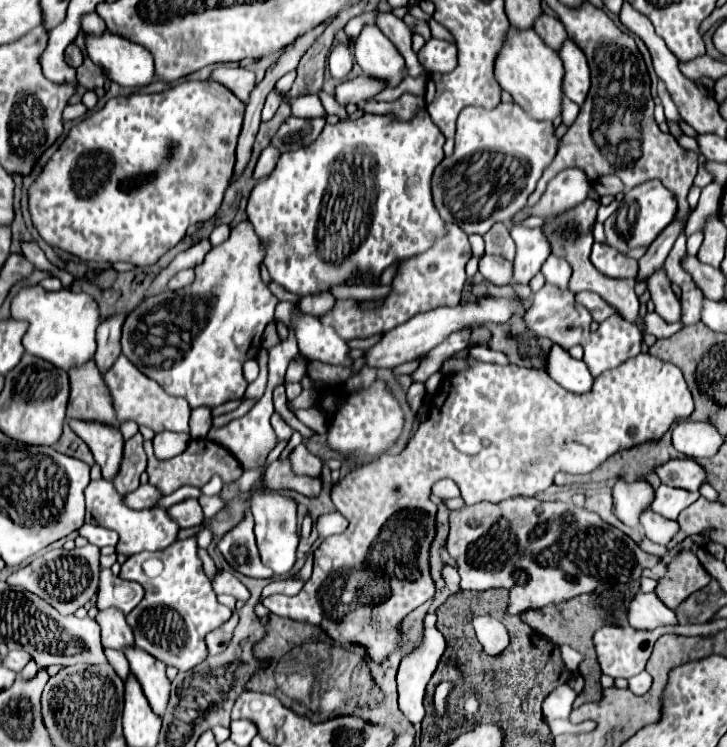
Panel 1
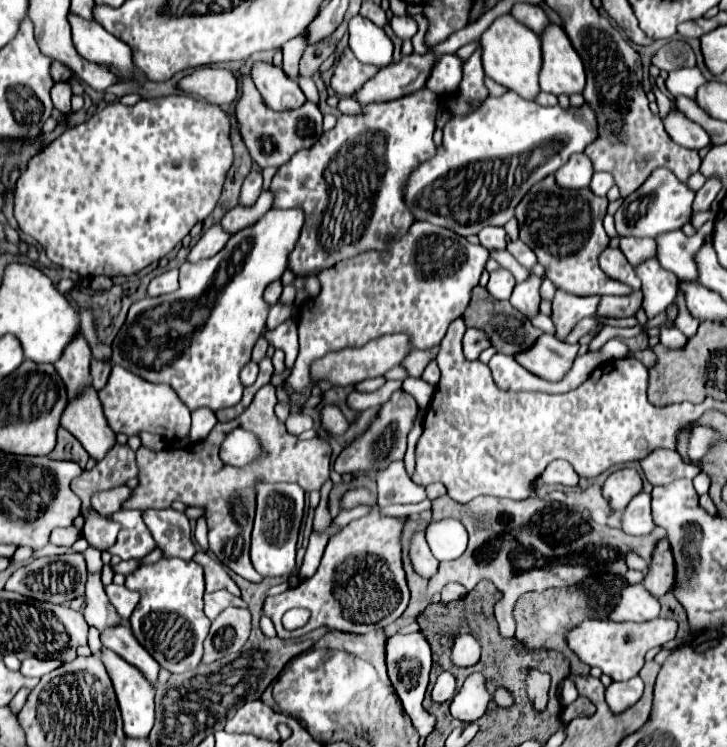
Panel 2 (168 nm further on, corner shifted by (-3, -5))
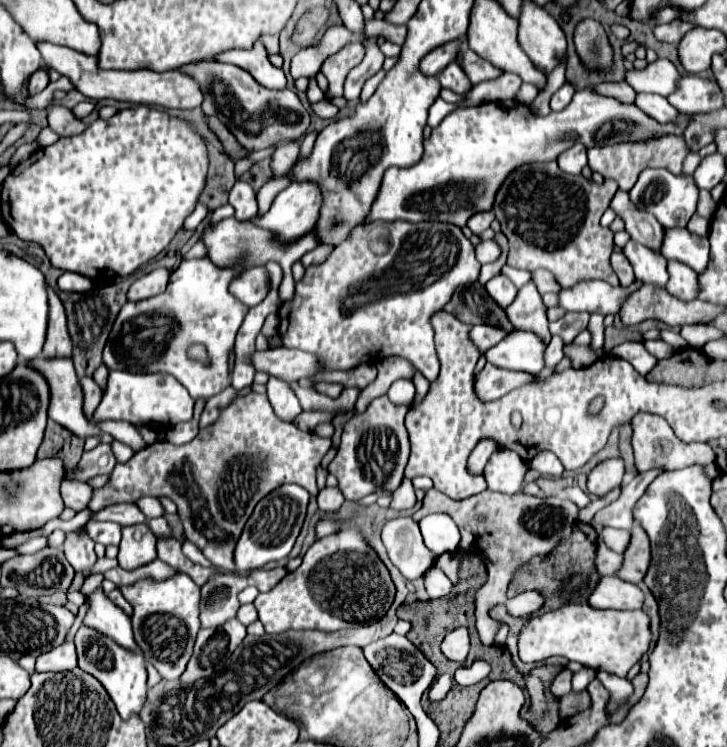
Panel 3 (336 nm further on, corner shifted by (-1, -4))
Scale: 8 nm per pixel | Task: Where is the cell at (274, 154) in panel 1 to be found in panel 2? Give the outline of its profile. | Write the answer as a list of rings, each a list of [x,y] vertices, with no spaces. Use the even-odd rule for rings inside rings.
[[[251,171],[251,173],[245,177],[245,181],[243,181],[241,195],[239,195],[239,205],[241,205],[241,207],[251,207],[251,205],[255,205],[261,189],[263,189],[261,173]]]

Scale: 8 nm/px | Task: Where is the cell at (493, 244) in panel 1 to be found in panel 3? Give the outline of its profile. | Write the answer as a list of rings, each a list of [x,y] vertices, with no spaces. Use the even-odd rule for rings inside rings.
[[[479,212],[479,214],[475,214],[469,222],[467,222],[467,226],[471,228],[471,232],[473,234],[481,234],[481,232],[485,232],[487,228],[491,228],[491,222],[495,220],[495,214],[491,214],[491,212]]]

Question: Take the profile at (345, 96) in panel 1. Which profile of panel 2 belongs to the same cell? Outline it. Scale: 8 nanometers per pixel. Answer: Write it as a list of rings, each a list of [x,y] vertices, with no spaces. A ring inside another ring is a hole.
[[[431,51],[425,55],[405,55],[399,63],[379,69],[379,73],[369,79],[355,97],[361,105],[367,105],[371,101],[393,101],[415,93],[425,87],[435,61],[437,55]]]

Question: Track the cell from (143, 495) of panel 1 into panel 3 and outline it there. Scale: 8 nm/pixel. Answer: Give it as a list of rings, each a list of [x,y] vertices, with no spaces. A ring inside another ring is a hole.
[[[63,480],[63,484],[61,484],[61,496],[63,496],[65,506],[73,508],[77,512],[89,508],[91,492],[93,492],[93,486],[89,486],[87,482],[69,482],[69,480]]]

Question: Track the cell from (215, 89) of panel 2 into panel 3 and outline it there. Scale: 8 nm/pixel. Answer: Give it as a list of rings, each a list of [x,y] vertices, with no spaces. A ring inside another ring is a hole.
[[[37,42],[37,48],[43,56],[43,62],[57,70],[59,74],[67,76],[75,90],[79,90],[83,96],[91,100],[103,100],[103,98],[115,98],[135,104],[153,104],[163,108],[197,108],[203,102],[203,92],[199,82],[191,78],[189,74],[183,74],[179,70],[171,72],[153,72],[153,70],[103,70],[99,66],[99,60],[95,56],[87,56],[81,52],[75,52],[65,46],[55,46],[51,42]]]

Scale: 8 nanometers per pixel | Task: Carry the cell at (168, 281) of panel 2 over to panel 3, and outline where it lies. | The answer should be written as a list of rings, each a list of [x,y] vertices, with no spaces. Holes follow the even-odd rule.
[[[157,268],[153,272],[145,274],[143,278],[135,280],[131,284],[127,298],[129,300],[143,300],[143,298],[151,298],[151,296],[161,294],[167,288],[169,276],[171,276],[171,272],[167,268]]]

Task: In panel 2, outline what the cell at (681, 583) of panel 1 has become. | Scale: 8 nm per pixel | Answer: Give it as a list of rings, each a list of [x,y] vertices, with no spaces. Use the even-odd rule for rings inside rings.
[[[659,539],[653,549],[649,569],[643,577],[643,587],[653,597],[661,597],[673,589],[673,555],[665,539]]]

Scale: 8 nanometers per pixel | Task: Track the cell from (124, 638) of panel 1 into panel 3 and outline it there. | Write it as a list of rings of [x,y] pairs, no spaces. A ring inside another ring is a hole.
[[[75,530],[75,532],[67,534],[67,540],[63,546],[65,546],[63,548],[65,556],[71,562],[71,566],[75,568],[75,572],[81,572],[85,578],[89,578],[91,568],[97,562],[97,556],[93,552],[95,544],[91,544],[91,538],[87,538],[87,536],[79,534],[79,530]]]

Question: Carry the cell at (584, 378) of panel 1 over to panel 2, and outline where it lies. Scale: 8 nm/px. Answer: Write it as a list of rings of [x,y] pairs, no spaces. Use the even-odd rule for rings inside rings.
[[[543,333],[529,349],[519,351],[515,355],[515,361],[537,377],[543,377],[547,381],[559,381],[573,365],[577,349],[579,345],[569,345],[555,335]]]

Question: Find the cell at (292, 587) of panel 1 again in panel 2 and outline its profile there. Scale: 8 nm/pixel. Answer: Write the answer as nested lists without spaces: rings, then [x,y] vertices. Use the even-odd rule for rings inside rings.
[[[294,609],[292,611],[287,611],[284,614],[282,623],[286,629],[294,630],[305,625],[309,620],[310,615],[311,612],[309,610]]]

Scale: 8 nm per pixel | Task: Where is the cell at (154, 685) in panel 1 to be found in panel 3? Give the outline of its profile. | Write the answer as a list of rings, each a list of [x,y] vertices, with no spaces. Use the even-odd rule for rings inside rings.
[[[97,590],[91,598],[91,608],[83,620],[85,626],[91,626],[93,630],[99,630],[113,642],[117,642],[121,648],[131,650],[131,652],[141,652],[131,630],[131,620],[129,616],[117,608],[105,594],[103,590]]]

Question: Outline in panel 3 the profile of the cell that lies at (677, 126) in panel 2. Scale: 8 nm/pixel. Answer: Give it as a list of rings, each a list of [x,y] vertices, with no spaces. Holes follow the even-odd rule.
[[[637,94],[635,106],[639,106],[647,116],[659,120],[659,124],[675,124],[681,118],[679,110],[675,110],[667,98],[659,94]]]

